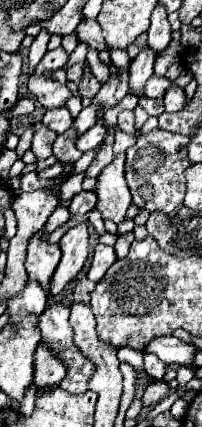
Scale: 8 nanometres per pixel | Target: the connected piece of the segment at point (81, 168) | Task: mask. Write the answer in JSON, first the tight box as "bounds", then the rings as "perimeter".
{"bounds":[69,149,97,177],"perimeter":[[[95,149],[95,151],[89,151],[89,153],[83,153],[83,157],[81,157],[79,161],[75,161],[75,163],[73,163],[73,171],[69,173],[69,177],[71,177],[71,175],[77,175],[77,173],[85,173],[85,171],[87,171],[87,167],[91,165],[91,161],[93,161],[95,153],[97,153],[97,149]]]}

